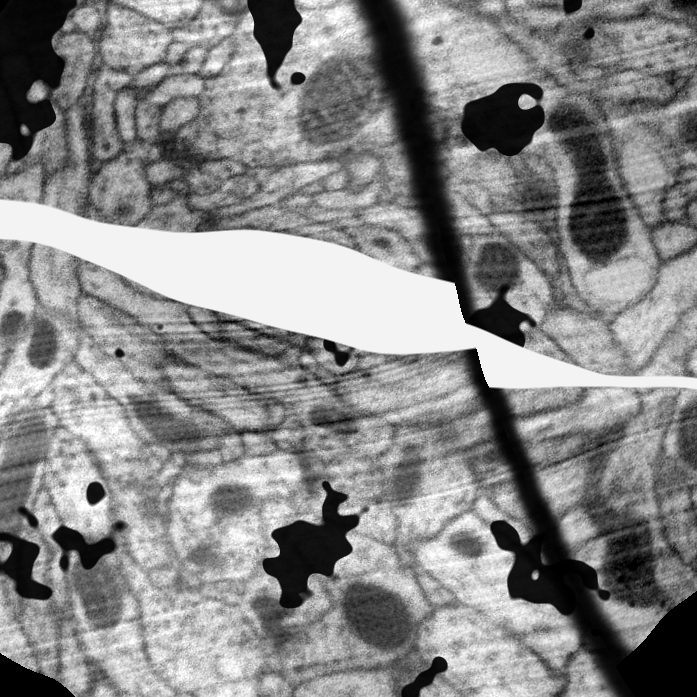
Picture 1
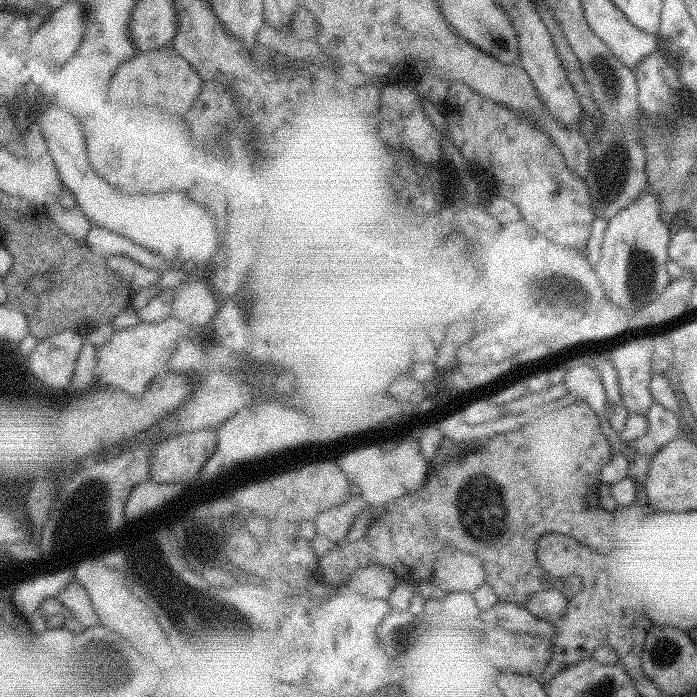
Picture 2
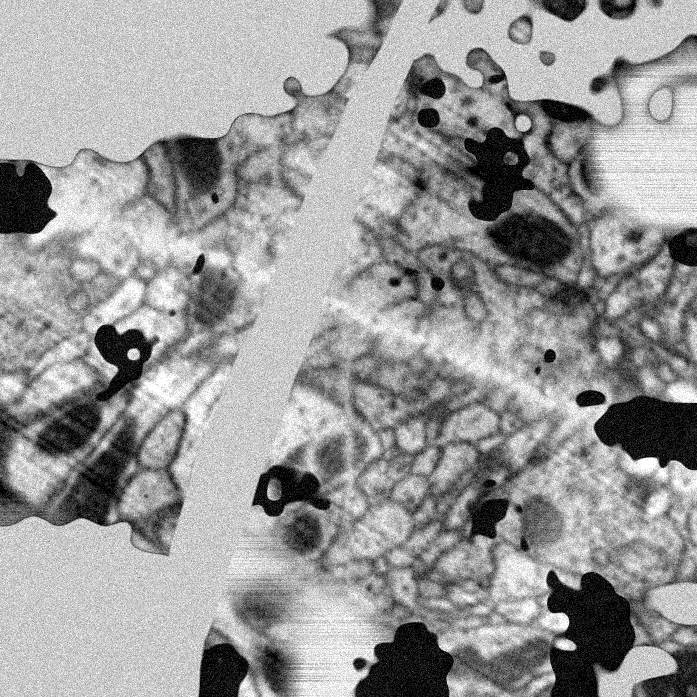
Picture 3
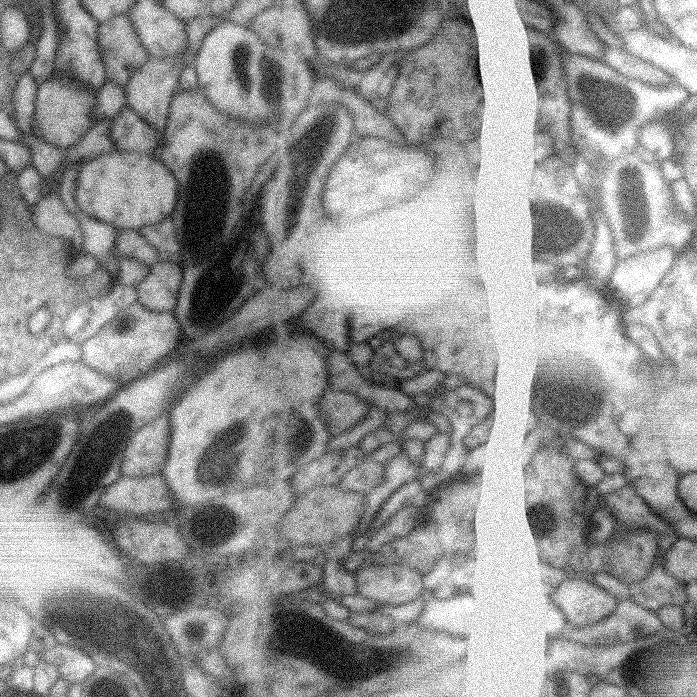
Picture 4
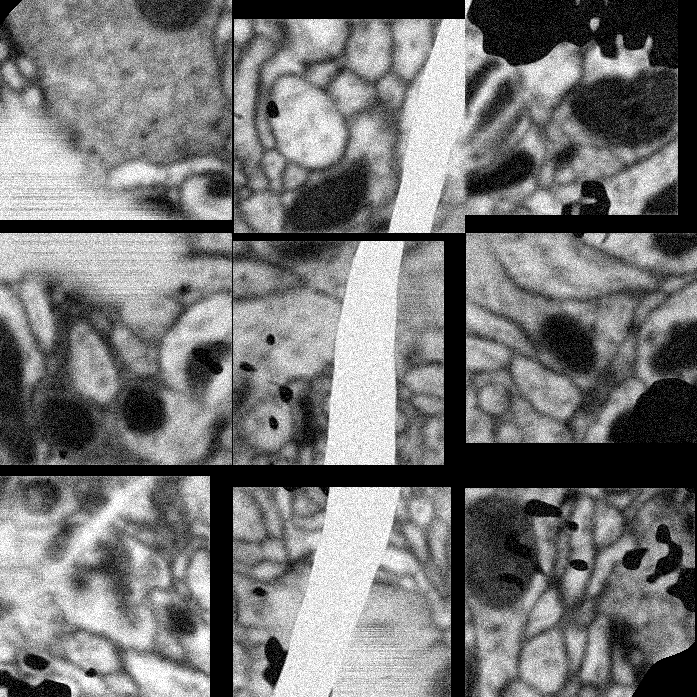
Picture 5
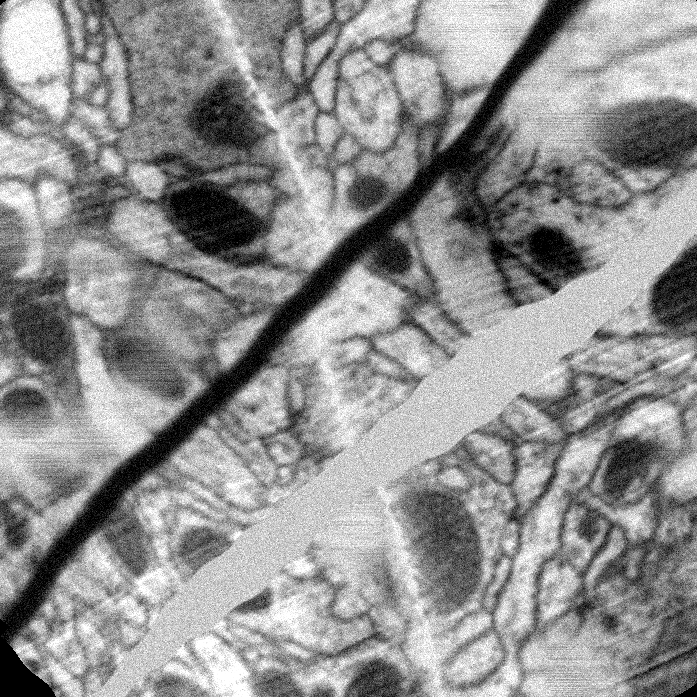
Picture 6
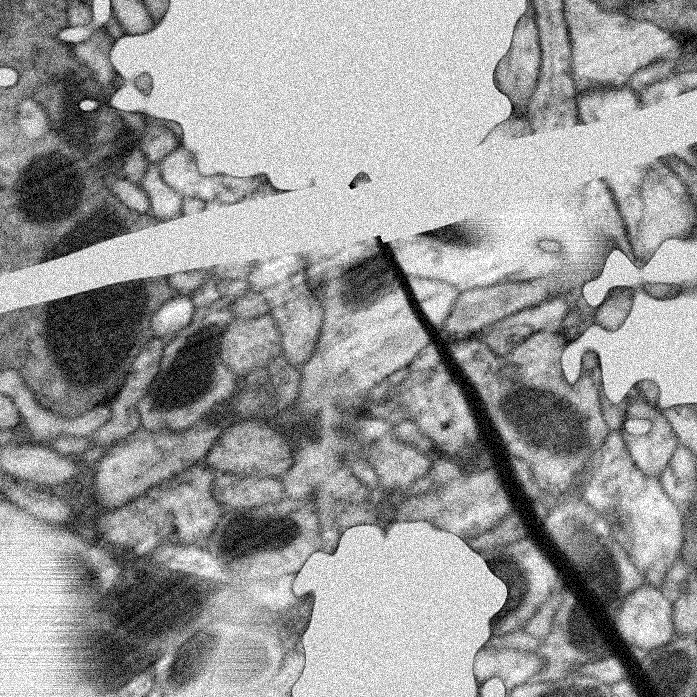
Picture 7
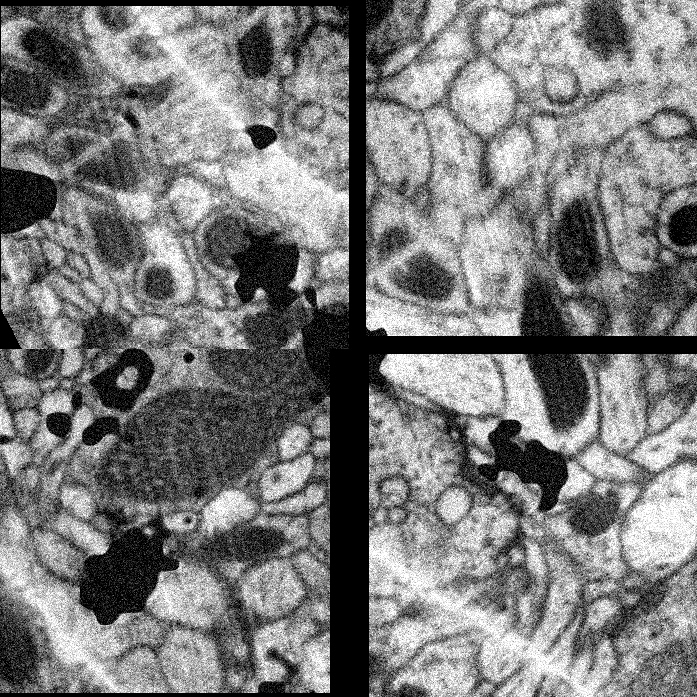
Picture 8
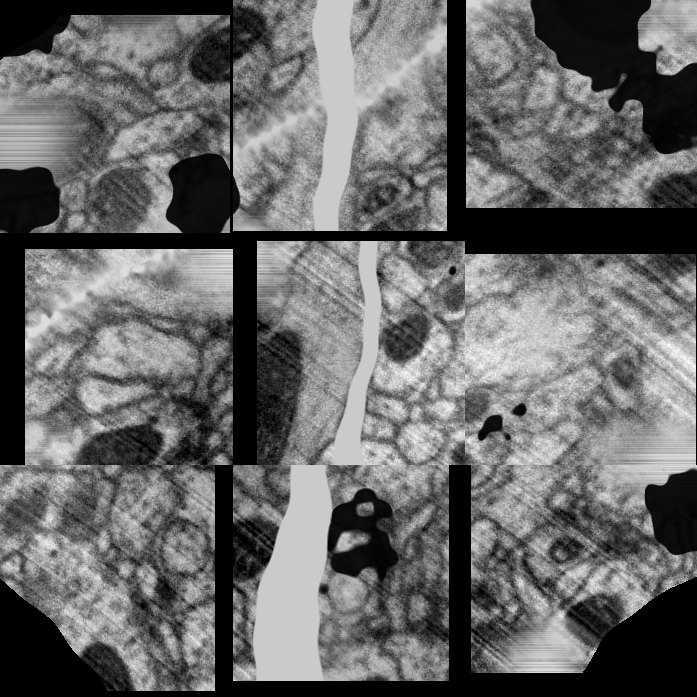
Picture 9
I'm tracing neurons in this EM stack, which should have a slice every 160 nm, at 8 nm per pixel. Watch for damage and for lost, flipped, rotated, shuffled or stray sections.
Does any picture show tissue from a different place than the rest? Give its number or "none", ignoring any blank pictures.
9

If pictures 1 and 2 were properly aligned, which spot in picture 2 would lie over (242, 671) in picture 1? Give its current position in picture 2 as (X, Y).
(318, 15)

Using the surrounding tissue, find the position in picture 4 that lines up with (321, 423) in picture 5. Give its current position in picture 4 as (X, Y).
(397, 389)

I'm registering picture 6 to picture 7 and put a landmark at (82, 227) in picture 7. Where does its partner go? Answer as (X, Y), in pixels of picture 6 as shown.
(257, 53)

